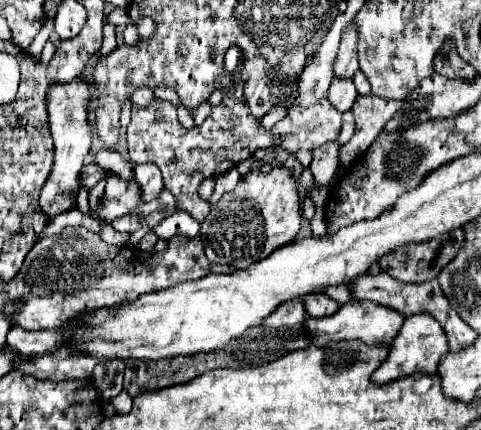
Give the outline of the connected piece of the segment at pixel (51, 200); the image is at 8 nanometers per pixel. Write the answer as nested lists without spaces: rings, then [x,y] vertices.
[[[76,76],[70,84],[56,84],[48,90],[48,114],[50,114],[50,132],[56,146],[54,168],[50,178],[40,194],[40,208],[54,218],[56,214],[70,210],[76,204],[76,194],[80,188],[80,170],[82,160],[90,150],[92,128],[88,124],[88,106],[90,106],[90,82],[84,76]]]

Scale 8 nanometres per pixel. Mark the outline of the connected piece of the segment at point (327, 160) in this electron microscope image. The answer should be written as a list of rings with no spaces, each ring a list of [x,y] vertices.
[[[330,142],[330,144],[324,144],[312,152],[314,160],[310,164],[310,172],[314,174],[314,180],[318,186],[332,184],[336,170],[338,170],[338,150],[340,150],[340,144]]]

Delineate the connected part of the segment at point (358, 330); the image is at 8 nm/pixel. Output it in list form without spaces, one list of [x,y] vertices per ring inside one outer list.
[[[350,300],[342,304],[336,314],[326,318],[308,318],[304,324],[316,346],[326,346],[328,342],[340,342],[340,340],[362,340],[368,346],[378,346],[378,344],[390,344],[400,332],[402,322],[404,322],[404,316],[388,306],[380,306],[368,300],[362,300],[362,302]]]

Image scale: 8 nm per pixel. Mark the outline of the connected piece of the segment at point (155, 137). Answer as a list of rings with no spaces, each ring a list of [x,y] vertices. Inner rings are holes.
[[[240,52],[238,68],[232,72],[234,88],[224,90],[222,102],[218,106],[212,106],[210,115],[200,126],[186,130],[176,118],[176,106],[160,98],[154,98],[144,108],[132,108],[132,122],[128,124],[128,160],[134,164],[156,164],[162,172],[164,188],[170,190],[176,198],[176,212],[188,212],[198,222],[204,222],[210,212],[210,204],[198,196],[198,186],[202,184],[202,180],[228,172],[238,162],[250,158],[256,150],[266,150],[272,144],[272,134],[260,124],[258,118],[252,116],[246,104],[242,60],[244,52]],[[158,110],[164,116],[160,122],[154,118]]]

